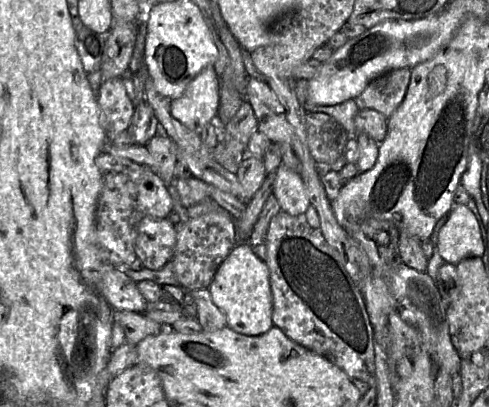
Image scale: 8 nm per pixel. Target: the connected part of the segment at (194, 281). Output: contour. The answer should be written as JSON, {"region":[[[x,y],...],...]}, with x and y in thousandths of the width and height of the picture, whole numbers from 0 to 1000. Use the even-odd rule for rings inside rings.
{"region":[[[458,511],[389,536],[372,558],[362,558],[350,644],[368,703],[378,713],[425,708],[444,661],[485,595],[481,541]]]}

